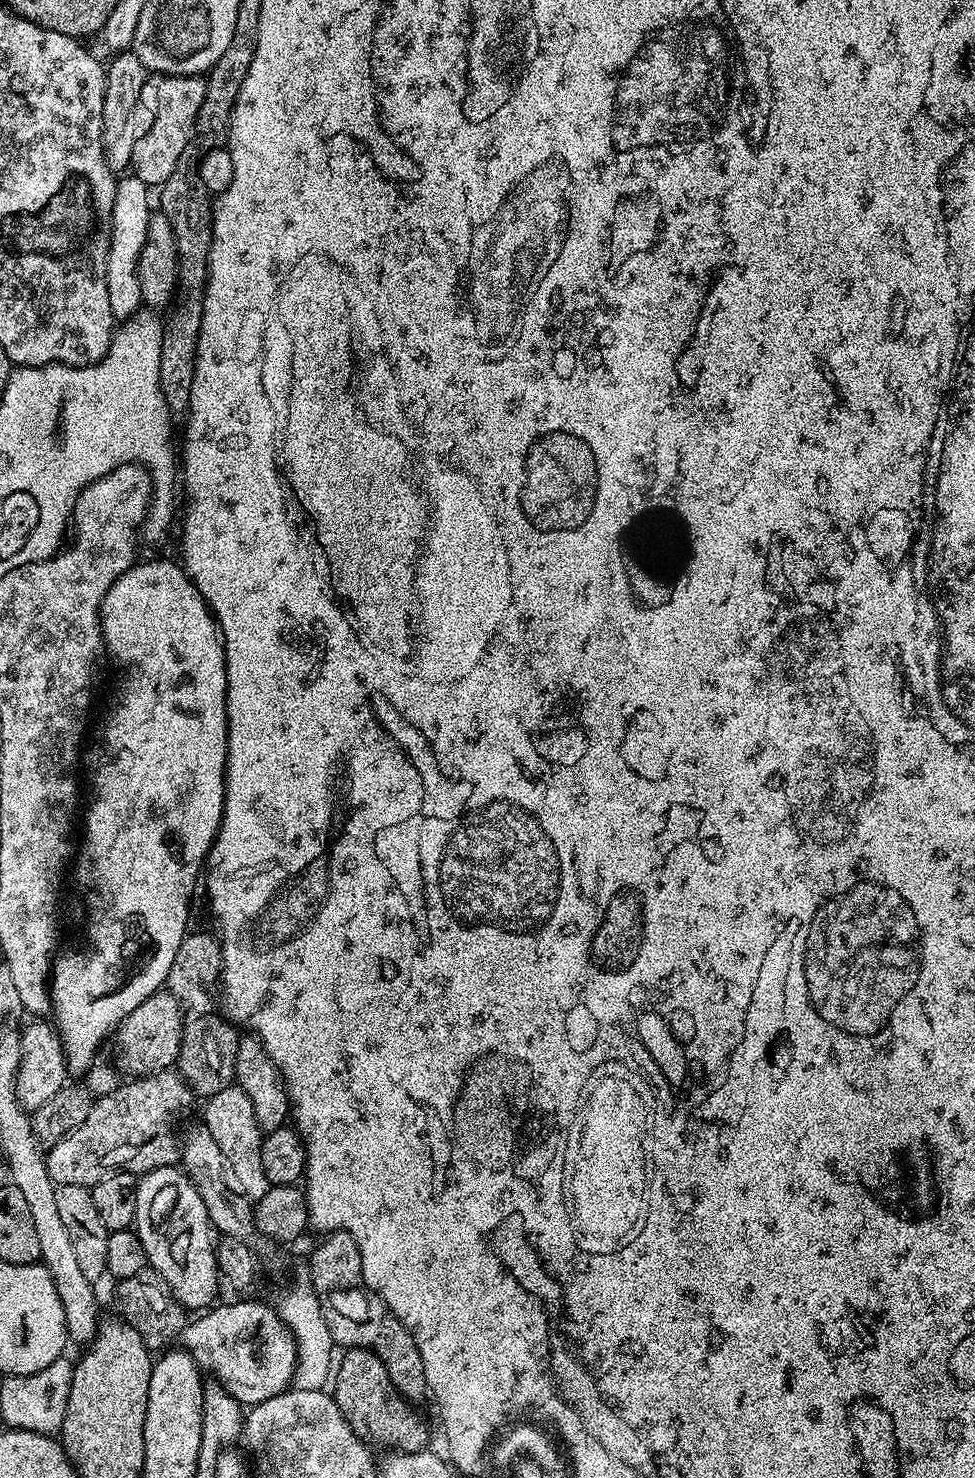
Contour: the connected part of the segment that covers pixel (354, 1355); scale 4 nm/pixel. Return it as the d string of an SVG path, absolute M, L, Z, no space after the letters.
M350 1348L343 1353L344 1357L339 1357L334 1368L334 1384L336 1380L336 1390L334 1397L338 1408L345 1416L346 1422L360 1436L361 1440L369 1445L381 1444L384 1450L395 1450L398 1452L422 1452L429 1447L428 1444L428 1424L415 1412L413 1405L405 1400L404 1395L390 1382L390 1374L386 1374L386 1366L382 1366L382 1358L374 1354L369 1348Z

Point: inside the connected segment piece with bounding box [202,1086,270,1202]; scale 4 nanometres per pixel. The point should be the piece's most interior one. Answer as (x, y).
(229, 1115)

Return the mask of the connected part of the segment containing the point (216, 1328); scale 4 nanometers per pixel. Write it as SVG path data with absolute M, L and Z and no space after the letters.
M236 1299L240 1300L233 1304L217 1303L203 1314L197 1315L200 1316L197 1320L196 1317L189 1319L180 1331L178 1344L183 1351L189 1352L195 1358L201 1370L205 1373L213 1372L216 1375L213 1376L215 1383L221 1384L240 1405L253 1406L289 1390L296 1374L296 1340L273 1305L271 1308L270 1305L259 1304L256 1300Z

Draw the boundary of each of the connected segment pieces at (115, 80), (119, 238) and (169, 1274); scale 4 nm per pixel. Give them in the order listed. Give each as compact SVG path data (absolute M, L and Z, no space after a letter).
M131 50L115 53L111 59L112 61L107 61L104 73L106 94L102 98L102 146L106 162L113 172L120 174L132 163L134 142L138 135L136 111L142 108L140 95L150 73L142 66L142 62L138 62L135 52Z
M134 174L123 175L116 183L114 209L111 214L110 251L106 264L106 288L109 291L113 319L123 322L136 314L141 307L142 296L138 276L139 256L145 240L152 213L149 185Z
M176 1166L143 1173L139 1182L134 1231L146 1250L148 1267L162 1274L185 1310L207 1309L217 1299L216 1291L222 1288L222 1281L216 1268L214 1229L198 1190Z

